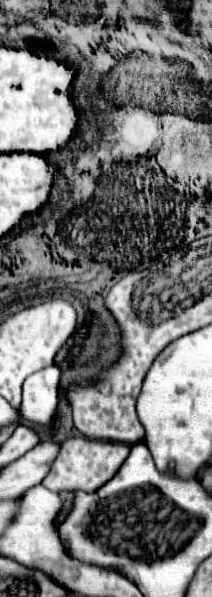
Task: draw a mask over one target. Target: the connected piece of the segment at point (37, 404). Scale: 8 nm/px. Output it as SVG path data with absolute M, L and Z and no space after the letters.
M47 367L33 375L29 375L23 383L23 403L21 403L21 417L27 421L49 427L57 413L57 399L59 397L59 369Z

